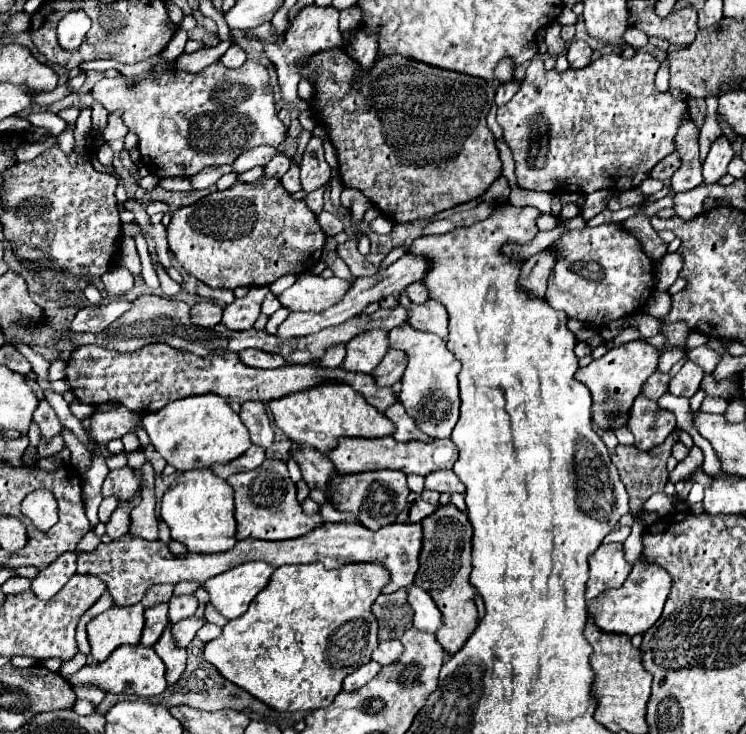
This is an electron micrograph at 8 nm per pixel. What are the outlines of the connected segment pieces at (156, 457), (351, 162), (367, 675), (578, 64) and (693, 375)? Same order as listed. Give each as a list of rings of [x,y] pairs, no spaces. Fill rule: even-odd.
[[[149,445],[145,449],[145,457],[146,460],[149,461],[152,464],[152,467],[154,468],[154,472],[156,475],[162,474],[164,468],[167,465],[167,462],[156,452],[156,450],[151,450],[149,452]]]
[[[344,48],[312,54],[306,66],[302,66],[302,78],[314,78],[312,114],[336,148],[342,184],[360,190],[394,222],[428,218],[460,202],[478,198],[500,176],[502,164],[496,138],[486,124],[496,86],[490,86],[482,78],[442,70],[402,54],[380,56],[370,70],[360,70],[360,64]]]
[[[368,662],[366,666],[360,666],[356,672],[348,674],[344,678],[344,692],[354,692],[358,688],[362,688],[368,680],[372,680],[382,666],[378,666],[378,662]]]
[[[582,40],[572,42],[568,46],[568,50],[566,50],[566,58],[568,58],[568,62],[570,62],[572,68],[584,68],[584,66],[588,66],[590,64],[590,54],[592,54],[592,48],[586,42],[582,42]]]
[[[686,360],[686,364],[680,368],[680,372],[670,380],[670,392],[674,396],[692,398],[694,392],[700,388],[702,378],[704,378],[704,370],[698,364],[694,364],[692,360]]]

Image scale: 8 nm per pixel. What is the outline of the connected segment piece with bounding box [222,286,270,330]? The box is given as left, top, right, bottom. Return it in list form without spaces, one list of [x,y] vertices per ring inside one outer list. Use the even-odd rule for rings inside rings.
[[[254,286],[244,298],[234,300],[232,304],[226,304],[222,324],[230,330],[252,328],[256,318],[260,316],[260,306],[262,306],[266,292],[270,292],[268,286]]]

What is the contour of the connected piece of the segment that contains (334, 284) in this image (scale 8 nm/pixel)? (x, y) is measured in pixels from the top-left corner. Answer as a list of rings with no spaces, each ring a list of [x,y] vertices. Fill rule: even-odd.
[[[310,272],[298,276],[294,286],[284,290],[278,300],[288,310],[302,310],[302,312],[322,312],[334,304],[338,304],[344,294],[350,290],[348,280],[340,280],[336,276],[322,278]]]

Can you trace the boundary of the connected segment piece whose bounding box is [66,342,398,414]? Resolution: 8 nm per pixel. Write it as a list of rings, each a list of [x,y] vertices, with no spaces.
[[[156,342],[148,344],[136,352],[110,352],[100,346],[82,346],[72,352],[66,364],[66,380],[74,392],[74,396],[84,404],[104,404],[104,402],[120,402],[128,410],[138,410],[142,414],[156,412],[172,400],[186,398],[192,394],[206,394],[214,392],[222,398],[238,398],[238,400],[262,400],[268,402],[272,398],[280,398],[284,394],[292,394],[298,390],[306,390],[316,386],[324,380],[346,382],[360,390],[366,400],[372,402],[380,412],[388,410],[392,404],[398,402],[398,394],[390,386],[380,388],[370,374],[350,374],[342,368],[314,368],[310,364],[286,364],[274,370],[260,370],[244,366],[238,354],[210,354],[210,356],[196,356],[186,350],[172,348],[168,344]]]

